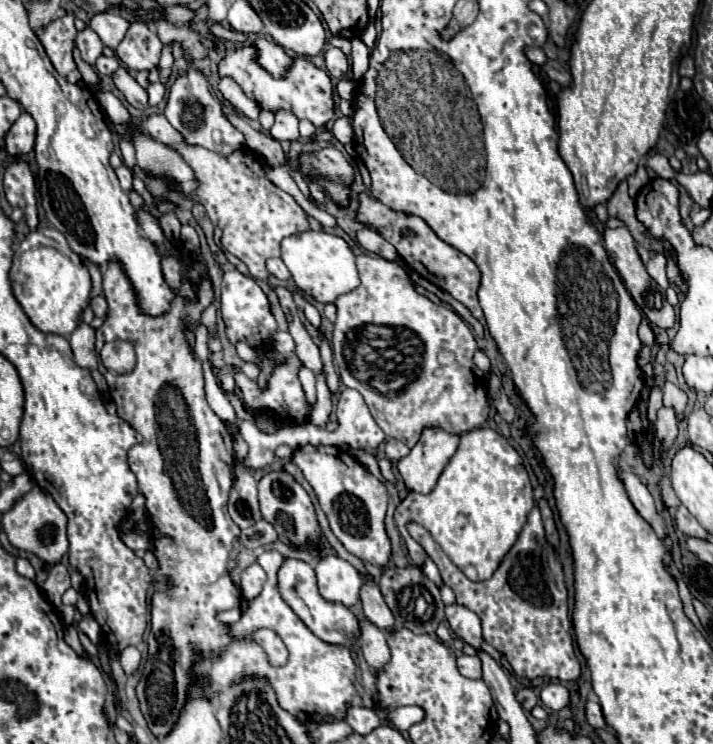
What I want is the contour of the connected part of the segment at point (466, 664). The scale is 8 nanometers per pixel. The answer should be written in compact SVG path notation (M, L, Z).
M462 654L458 658L458 670L466 678L472 678L472 680L482 678L482 662L480 662L478 656L466 656L466 654Z

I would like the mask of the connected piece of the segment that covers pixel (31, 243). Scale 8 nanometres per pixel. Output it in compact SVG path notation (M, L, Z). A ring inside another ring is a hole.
M38 228L32 230L16 248L12 270L10 270L12 290L32 324L42 332L52 332L60 336L68 336L74 332L74 328L80 324L80 314L88 306L88 294L90 294L90 274L86 264L78 254L74 254L66 242L66 238L56 228Z

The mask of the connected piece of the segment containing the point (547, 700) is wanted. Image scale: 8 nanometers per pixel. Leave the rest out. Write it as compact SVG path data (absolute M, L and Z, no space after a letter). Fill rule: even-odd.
M550 682L548 686L542 688L540 700L542 700L542 704L546 708L550 708L554 712L562 710L568 704L568 690L562 684L558 684L558 682Z

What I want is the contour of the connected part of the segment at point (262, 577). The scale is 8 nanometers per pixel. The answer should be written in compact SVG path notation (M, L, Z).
M252 564L248 566L242 576L240 576L240 590L242 590L242 608L246 602L254 600L260 592L262 592L262 586L266 582L266 572L262 570L260 564Z

